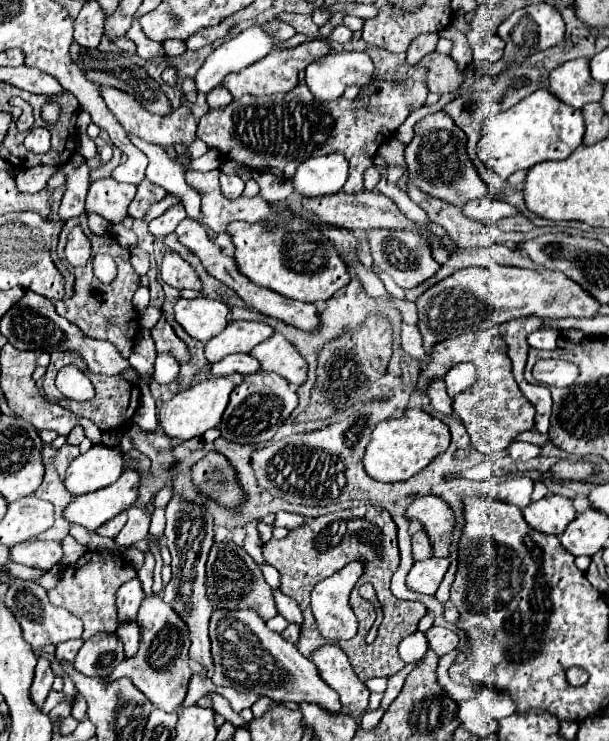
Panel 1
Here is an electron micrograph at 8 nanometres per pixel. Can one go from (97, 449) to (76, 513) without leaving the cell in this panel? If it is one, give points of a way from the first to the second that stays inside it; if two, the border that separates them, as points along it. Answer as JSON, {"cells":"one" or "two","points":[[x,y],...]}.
{"cells":"two","points":[[73,497],[81,496],[82,494],[89,494],[94,492],[94,490],[101,490],[104,489],[106,486],[112,485],[124,473],[126,466]]}

